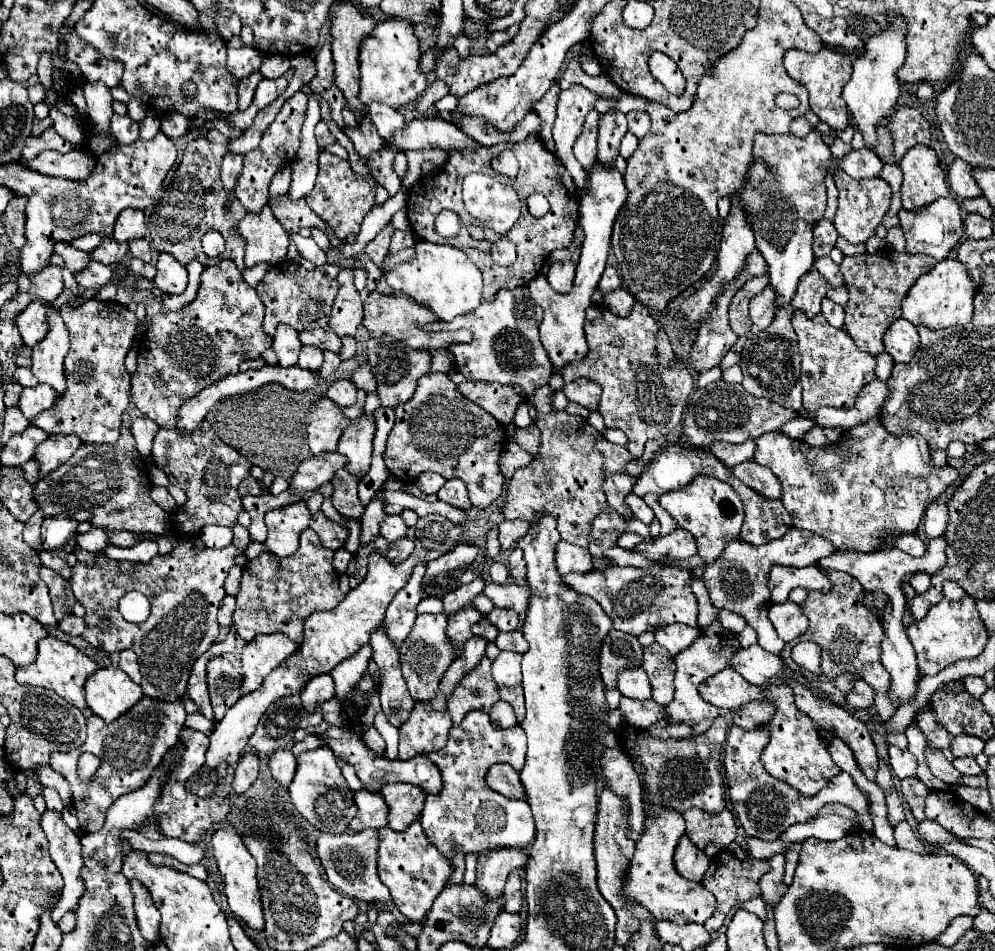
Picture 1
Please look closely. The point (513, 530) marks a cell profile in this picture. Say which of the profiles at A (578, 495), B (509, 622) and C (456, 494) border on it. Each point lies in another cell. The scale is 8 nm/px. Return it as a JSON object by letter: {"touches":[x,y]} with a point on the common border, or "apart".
{"A":{"touches":[520,520]},"B":"apart","C":"apart"}

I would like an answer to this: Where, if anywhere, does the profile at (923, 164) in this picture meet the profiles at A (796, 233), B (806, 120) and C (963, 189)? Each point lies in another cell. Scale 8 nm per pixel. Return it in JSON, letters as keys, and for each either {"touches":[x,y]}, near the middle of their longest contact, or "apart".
{"A":"apart","B":"apart","C":{"touches":[947,183]}}

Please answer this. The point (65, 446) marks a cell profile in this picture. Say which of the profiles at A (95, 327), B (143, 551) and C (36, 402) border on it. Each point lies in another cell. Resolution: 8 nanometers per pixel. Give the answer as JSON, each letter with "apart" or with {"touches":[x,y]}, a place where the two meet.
{"A":{"touches":[67,434]},"B":"apart","C":"apart"}

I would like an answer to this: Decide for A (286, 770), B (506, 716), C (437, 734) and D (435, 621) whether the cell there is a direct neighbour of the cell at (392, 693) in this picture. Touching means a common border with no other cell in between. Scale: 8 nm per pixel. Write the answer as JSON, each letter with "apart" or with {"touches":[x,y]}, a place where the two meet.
{"A":"apart","B":"apart","C":{"touches":[408,717]},"D":{"touches":[404,677]}}

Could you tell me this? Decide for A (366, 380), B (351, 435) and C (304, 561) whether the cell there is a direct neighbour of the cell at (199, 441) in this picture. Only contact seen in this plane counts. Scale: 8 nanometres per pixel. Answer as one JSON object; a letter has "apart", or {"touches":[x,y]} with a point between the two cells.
{"A":"apart","B":"apart","C":"apart"}

